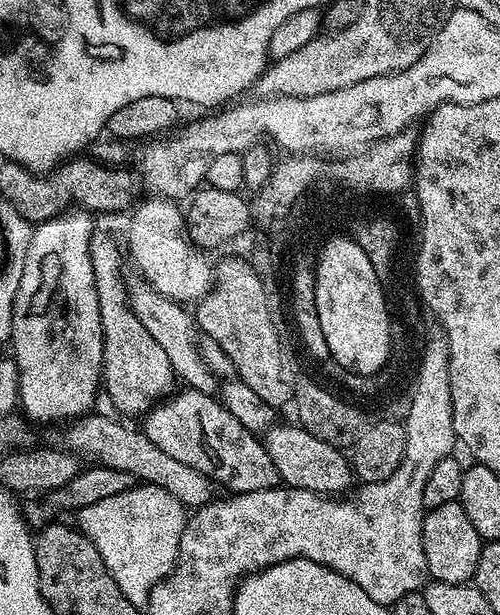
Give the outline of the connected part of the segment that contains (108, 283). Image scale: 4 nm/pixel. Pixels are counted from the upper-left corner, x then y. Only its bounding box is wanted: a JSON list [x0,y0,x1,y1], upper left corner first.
[89,231,175,418]

